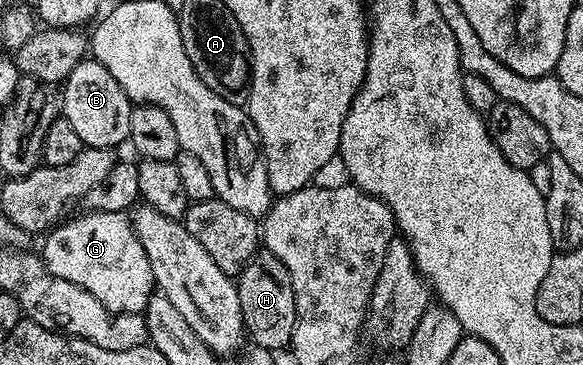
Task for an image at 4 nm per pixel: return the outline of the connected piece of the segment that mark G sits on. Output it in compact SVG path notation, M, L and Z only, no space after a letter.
M85 211L82 214L82 217L70 216L64 223L44 234L45 246L39 249L41 260L45 262L51 275L67 279L67 283L75 283L91 291L91 295L95 295L95 299L99 299L99 303L103 303L103 307L107 307L111 312L144 314L147 303L155 295L153 272L147 253L143 251L143 245L135 235L130 218L125 213Z

